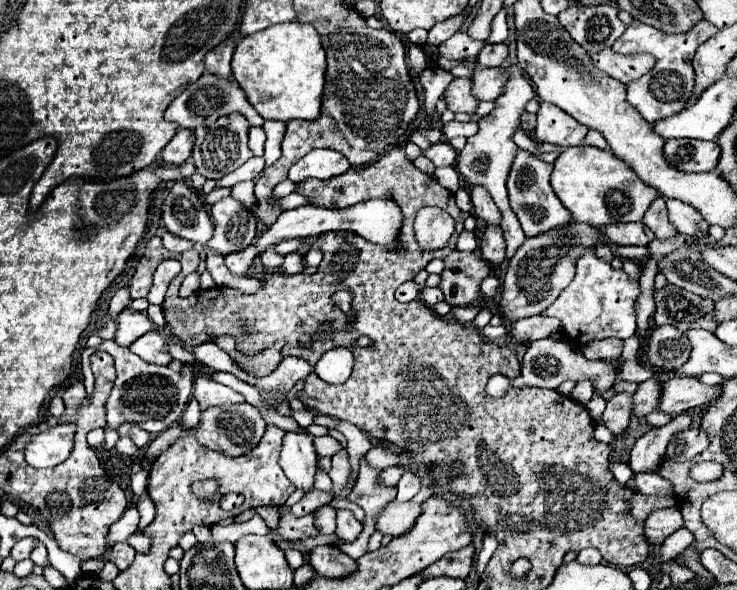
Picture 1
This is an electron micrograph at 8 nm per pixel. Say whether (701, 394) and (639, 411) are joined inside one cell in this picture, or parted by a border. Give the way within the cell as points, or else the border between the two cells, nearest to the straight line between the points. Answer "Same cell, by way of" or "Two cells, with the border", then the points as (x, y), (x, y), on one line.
Two cells, with the border (657, 409), (662, 389), (661, 381)

